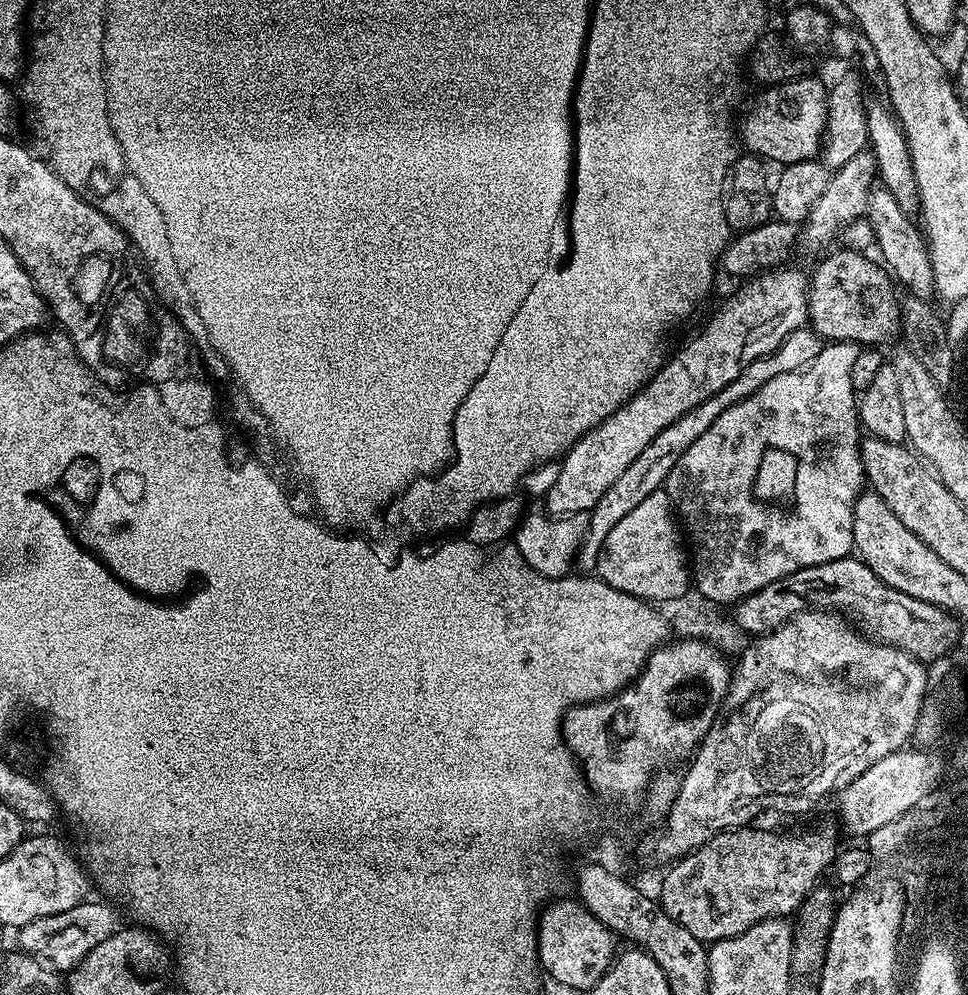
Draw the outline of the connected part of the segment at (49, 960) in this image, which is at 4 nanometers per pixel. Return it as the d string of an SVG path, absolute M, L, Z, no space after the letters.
M92 903L79 904L62 914L34 918L34 922L18 929L19 951L32 956L34 962L38 962L38 966L42 966L46 970L57 974L71 972L78 966L78 962L82 962L82 958L86 958L86 954L90 954L90 950L94 950L94 946L98 946L98 942L106 942L106 938L110 938L110 934L118 931L116 912L111 908L113 905L111 903L108 903L109 905Z

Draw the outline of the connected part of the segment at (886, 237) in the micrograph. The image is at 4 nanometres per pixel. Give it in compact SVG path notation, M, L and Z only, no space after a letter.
M876 186L868 195L864 216L871 226L873 241L883 258L881 261L889 271L892 271L893 277L902 286L904 284L911 295L931 295L934 290L933 266L927 250L927 239L919 225L911 221L911 215L902 210L897 199L888 190L883 186Z

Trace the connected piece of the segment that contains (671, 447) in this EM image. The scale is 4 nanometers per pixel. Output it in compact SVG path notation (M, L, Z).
M712 400L698 402L698 406L694 406L694 410L686 410L686 414L682 414L682 418L670 422L670 426L666 426L666 430L662 430L662 434L654 437L642 449L642 454L638 454L638 458L634 458L634 462L630 462L630 466L626 466L626 471L614 482L614 486L610 486L610 490L606 490L606 494L602 494L602 498L598 498L598 502L588 513L586 538L576 555L575 567L581 573L588 574L595 569L600 553L604 550L606 534L610 534L610 530L614 530L614 526L618 526L618 522L622 522L622 518L626 518L626 514L630 514L630 510L634 510L634 506L639 506L645 498L650 498L650 494L659 492L665 487L671 470L682 458L682 454L685 454L686 450L689 450L690 446L693 446L694 442L697 442L698 438L706 433L706 430L710 430L714 415L713 406Z

